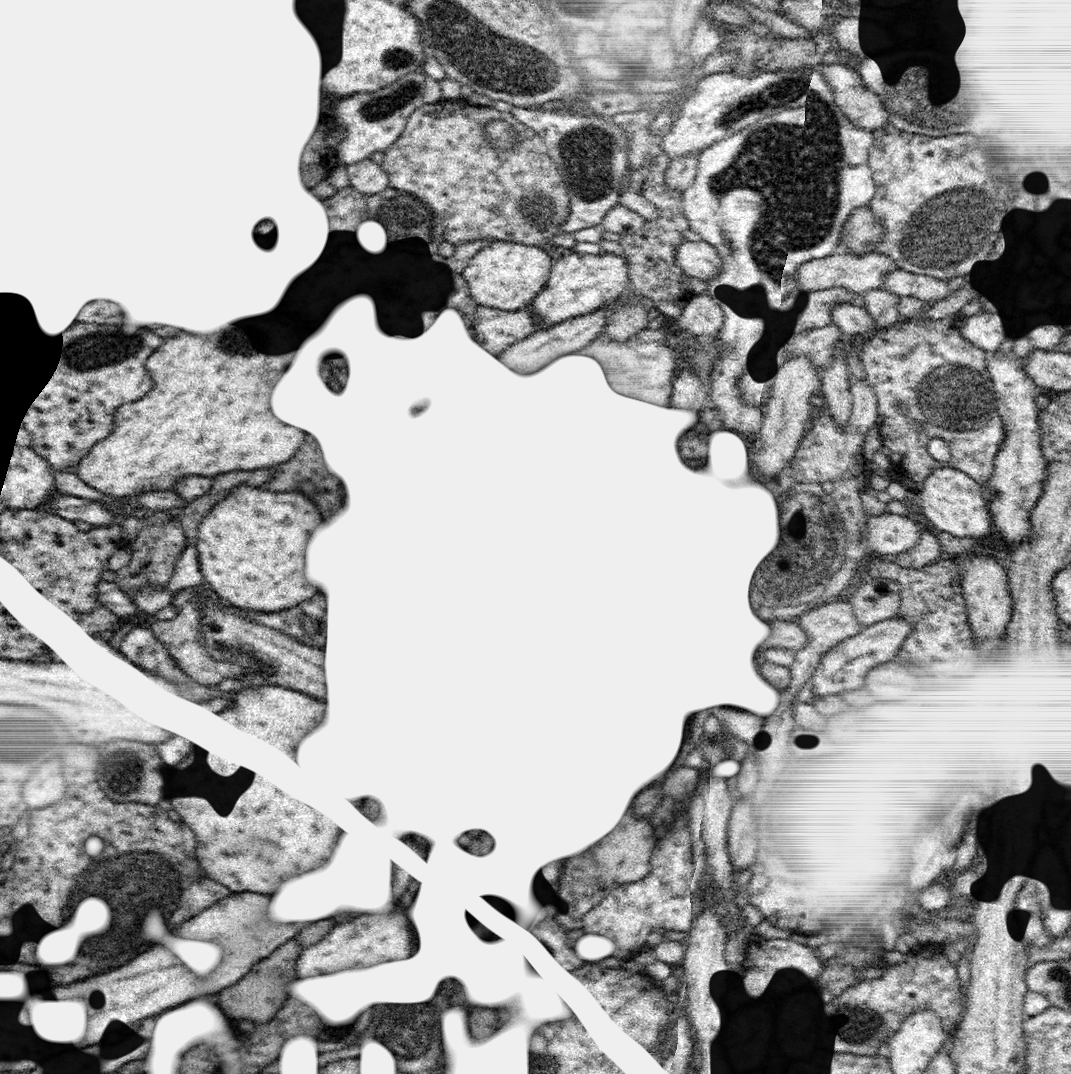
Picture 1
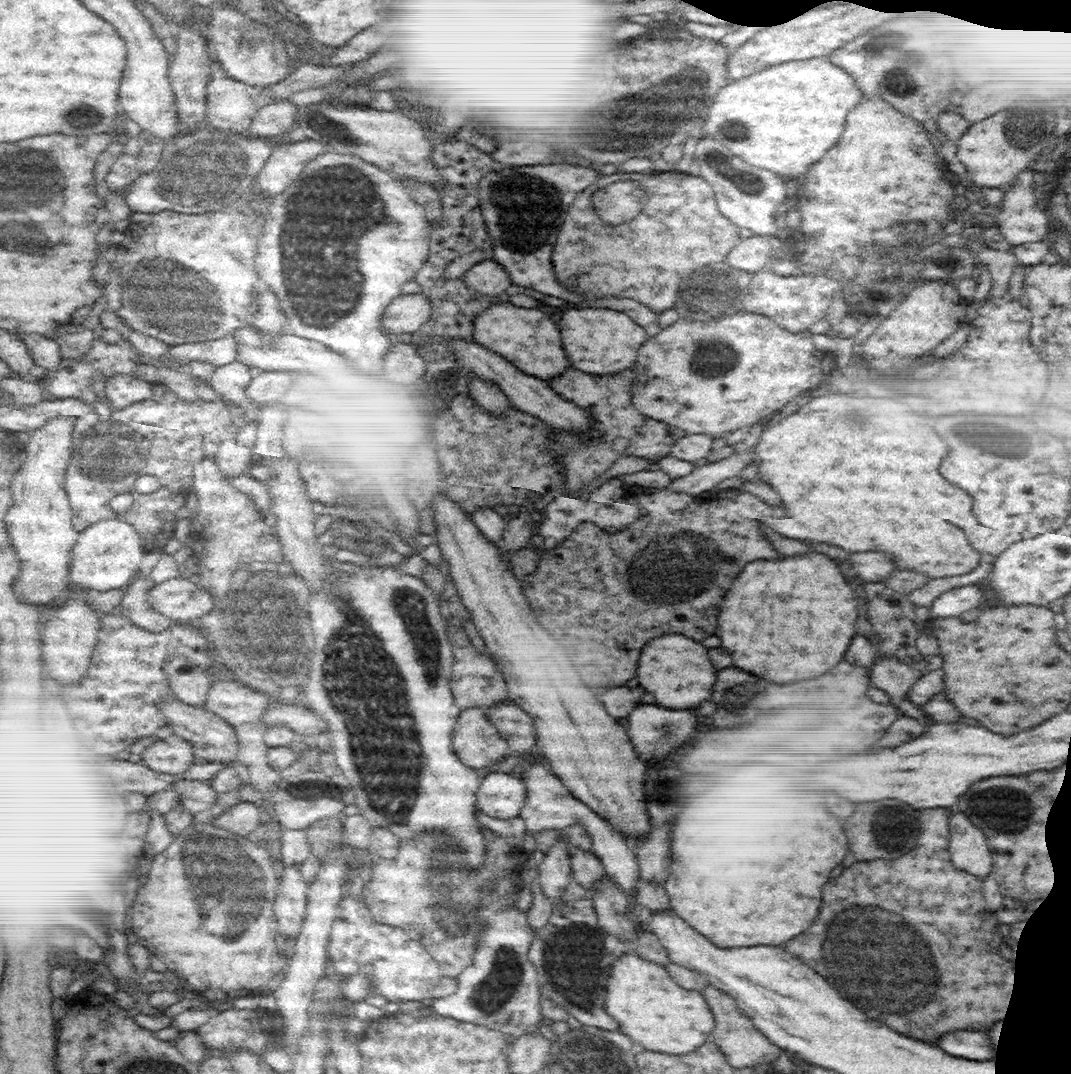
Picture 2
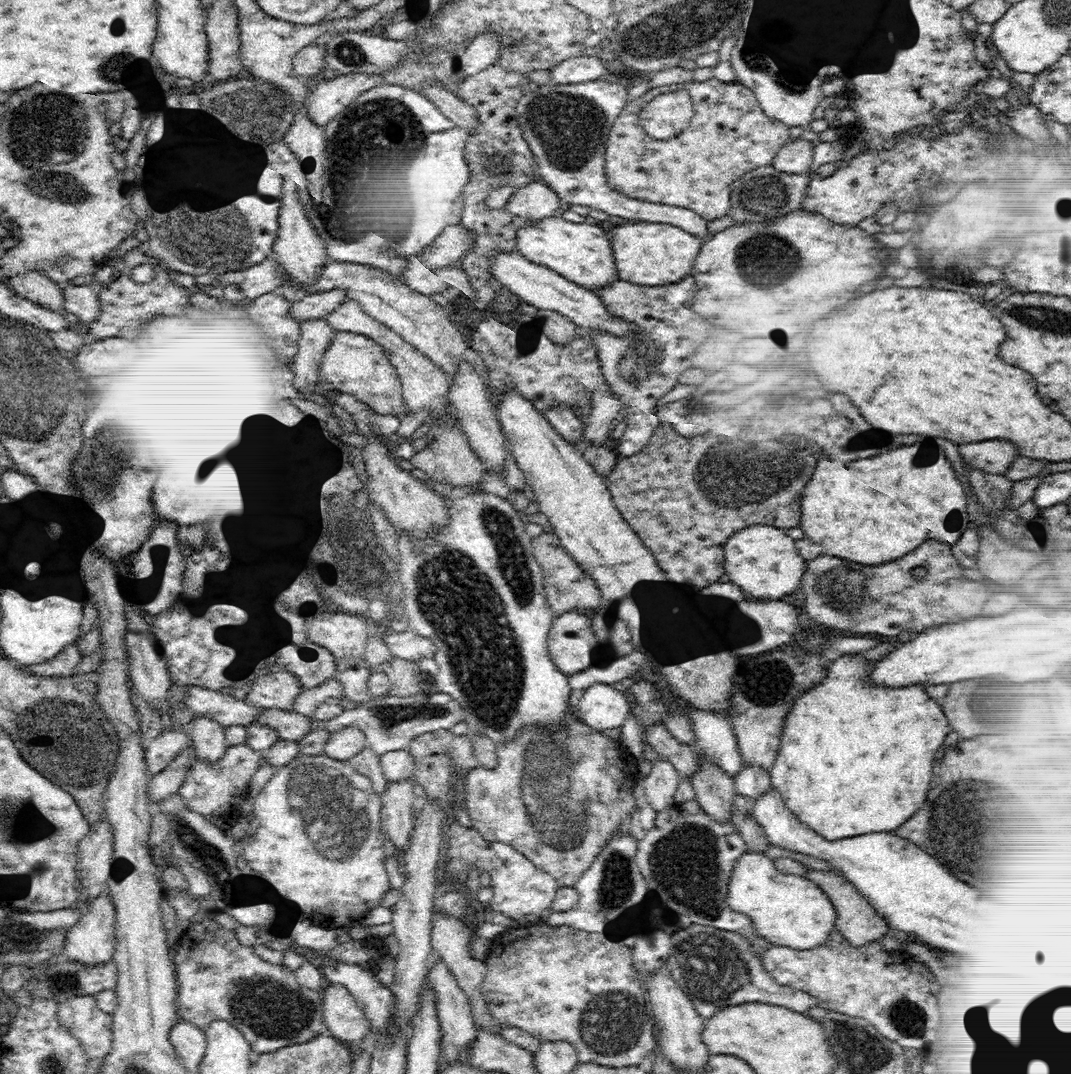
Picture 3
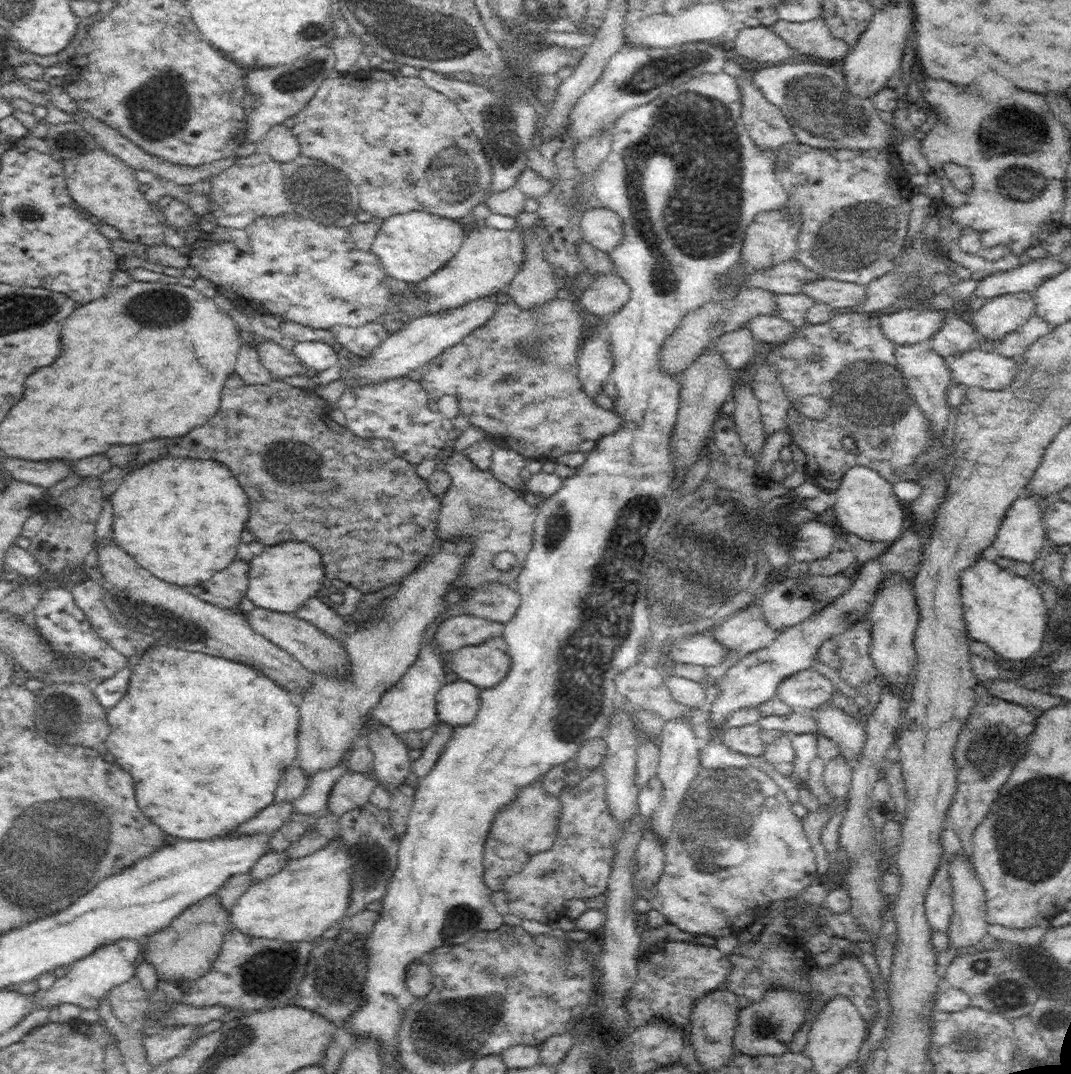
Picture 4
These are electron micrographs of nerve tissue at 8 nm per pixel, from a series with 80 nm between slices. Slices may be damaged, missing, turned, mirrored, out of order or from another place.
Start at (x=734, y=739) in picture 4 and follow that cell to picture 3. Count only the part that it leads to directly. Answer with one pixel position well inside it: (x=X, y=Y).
(x=289, y=726)

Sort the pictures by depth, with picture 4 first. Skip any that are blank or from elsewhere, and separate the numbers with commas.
4, 1, 2, 3

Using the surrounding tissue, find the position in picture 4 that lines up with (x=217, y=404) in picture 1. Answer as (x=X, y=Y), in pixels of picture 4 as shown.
(x=137, y=368)

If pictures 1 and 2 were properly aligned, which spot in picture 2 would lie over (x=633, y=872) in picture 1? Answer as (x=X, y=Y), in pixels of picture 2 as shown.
(x=396, y=918)

